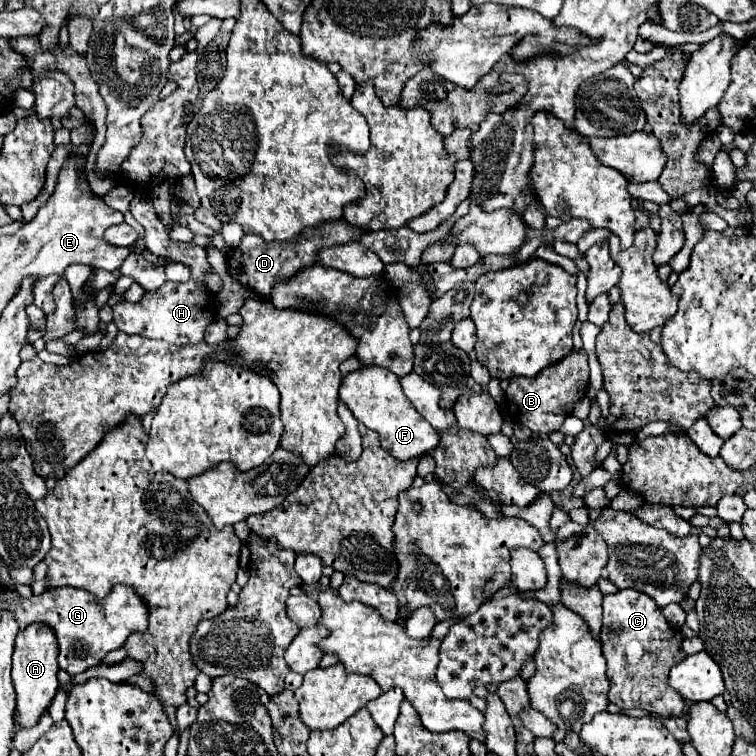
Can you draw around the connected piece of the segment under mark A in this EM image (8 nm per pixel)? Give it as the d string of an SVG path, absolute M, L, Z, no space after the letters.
M32 623L26 629L18 631L16 647L12 655L12 681L16 689L16 717L22 729L30 729L38 723L40 715L52 703L60 683L58 683L58 641L54 631L48 625Z

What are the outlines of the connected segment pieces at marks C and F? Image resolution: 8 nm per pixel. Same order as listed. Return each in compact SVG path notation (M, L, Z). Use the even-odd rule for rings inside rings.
M636 589L604 595L604 619L598 639L608 663L606 675L610 679L610 703L618 707L644 709L660 717L680 717L684 713L684 697L668 685L670 669L686 659L686 653L682 651L684 637L680 629L666 621L648 595Z
M360 367L358 371L348 373L340 385L340 399L360 423L380 435L382 447L396 459L422 457L440 441L438 431L412 407L412 403L404 395L400 379L384 367Z

